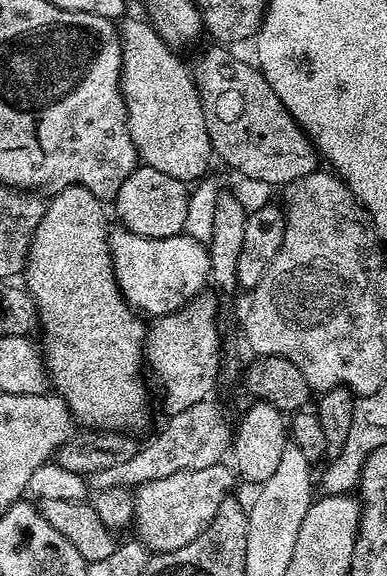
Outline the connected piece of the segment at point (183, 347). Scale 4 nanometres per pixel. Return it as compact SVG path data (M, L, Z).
M209 293L198 295L185 307L159 316L147 332L144 359L163 386L164 407L174 416L192 404L207 400L221 374L220 333L215 322L218 303Z

